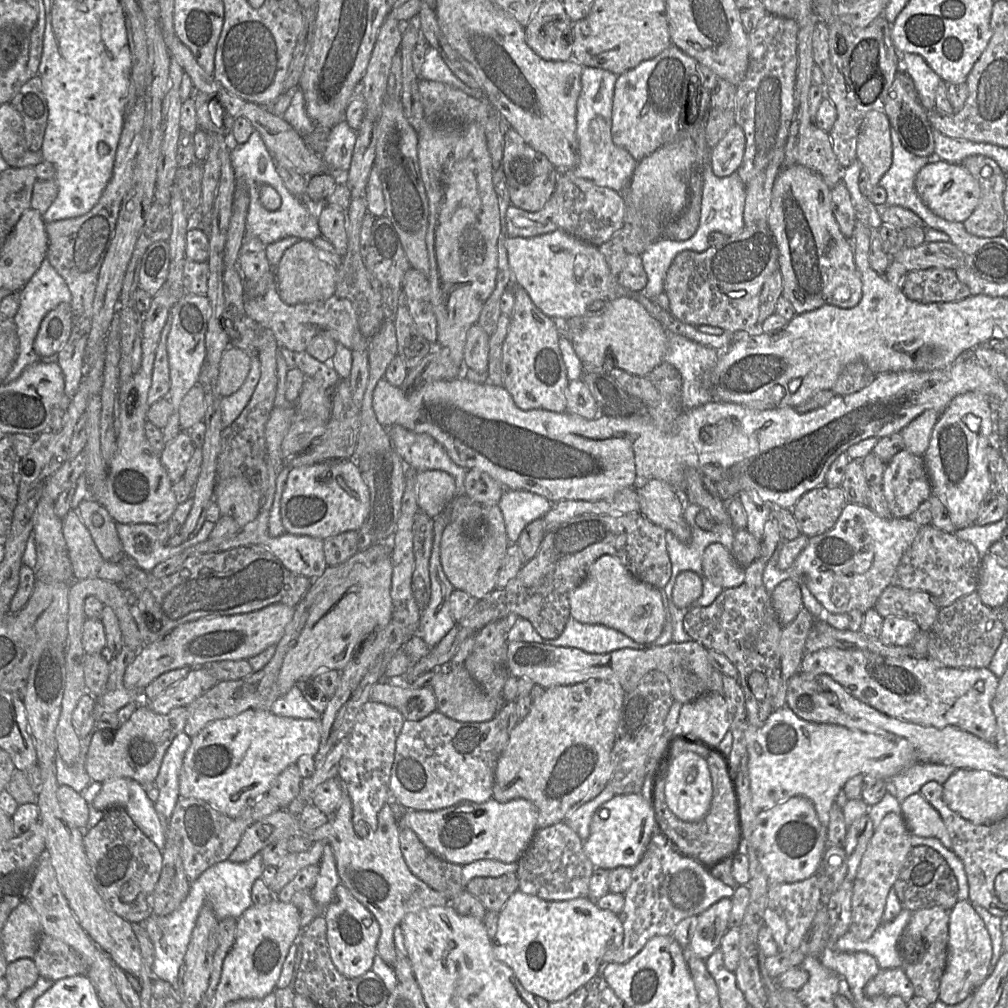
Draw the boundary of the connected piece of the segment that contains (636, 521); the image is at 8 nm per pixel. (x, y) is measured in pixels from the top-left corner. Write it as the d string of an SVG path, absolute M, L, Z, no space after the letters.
M641 513L582 515L557 525L546 533L536 555L525 562L506 586L496 588L477 600L469 614L455 622L428 655L411 664L404 675L393 677L389 683L409 686L421 674L448 665L466 638L508 614L527 619L544 639L557 638L570 617L570 594L585 579L590 566L603 555L617 557L637 580L658 589L664 588L672 575L666 533L664 528L652 523Z

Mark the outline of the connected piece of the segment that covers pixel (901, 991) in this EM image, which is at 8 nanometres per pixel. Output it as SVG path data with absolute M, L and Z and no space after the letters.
M901 967L880 969L864 986L868 997L897 996L908 1002L914 995L914 987Z

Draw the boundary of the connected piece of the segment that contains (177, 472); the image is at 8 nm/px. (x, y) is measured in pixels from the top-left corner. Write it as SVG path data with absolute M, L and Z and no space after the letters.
M181 430L175 439L165 444L160 455L161 463L172 483L176 483L184 477L195 449L190 431Z

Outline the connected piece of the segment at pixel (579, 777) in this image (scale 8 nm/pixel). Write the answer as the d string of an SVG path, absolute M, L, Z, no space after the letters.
M589 680L572 685L557 685L546 688L544 693L532 700L529 713L524 719L519 720L517 725L510 731L509 740L503 749L495 768L493 797L499 802L507 802L514 799L527 799L538 809L537 828L542 829L565 821L568 814L576 807L596 797L607 785L612 773L612 749L615 742L615 735L619 723L625 691L616 682L606 680Z

